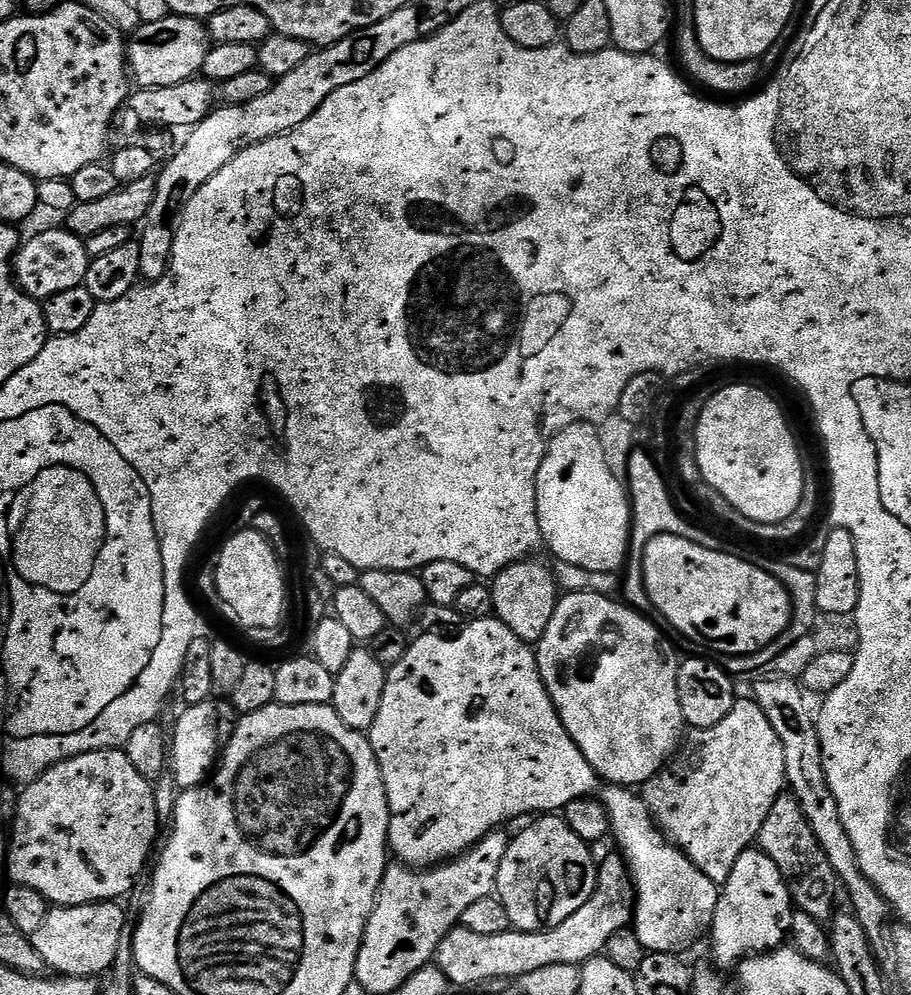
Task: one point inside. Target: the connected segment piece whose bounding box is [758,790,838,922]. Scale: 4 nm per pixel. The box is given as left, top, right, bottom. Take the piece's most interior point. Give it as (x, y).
(786, 838)

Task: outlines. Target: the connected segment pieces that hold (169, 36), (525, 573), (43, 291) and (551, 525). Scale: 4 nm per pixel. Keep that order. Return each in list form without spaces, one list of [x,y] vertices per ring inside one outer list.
[[[169,18],[163,22],[162,27],[159,30],[153,32],[156,33],[154,33],[149,40],[136,40],[133,44],[131,41],[126,48],[130,76],[137,89],[174,88],[182,82],[193,79],[193,77],[203,69],[210,51],[210,37],[208,35],[207,27],[205,27],[201,21]]]
[[[532,562],[512,564],[494,577],[492,592],[490,588],[490,608],[495,619],[501,620],[517,639],[538,642],[550,626],[550,618],[554,618],[562,589],[556,585],[556,576],[546,565],[528,563]]]
[[[70,230],[63,231],[44,232],[41,236],[34,237],[33,240],[25,239],[22,247],[17,251],[14,261],[14,280],[25,297],[31,298],[33,296],[36,299],[33,301],[47,302],[60,294],[66,294],[68,290],[74,290],[83,285],[90,263],[89,245],[74,232]]]
[[[581,422],[571,424],[563,428],[552,439],[552,445],[548,447],[548,453],[539,470],[538,482],[536,483],[536,501],[538,502],[538,518],[540,519],[540,534],[543,543],[548,544],[548,548],[564,564],[569,564],[572,568],[581,568],[584,572],[616,572],[625,567],[628,559],[629,537],[632,534],[632,506],[627,487],[622,483],[621,477],[616,476],[606,466],[606,454],[602,450],[602,438],[600,437],[600,428],[592,422]]]

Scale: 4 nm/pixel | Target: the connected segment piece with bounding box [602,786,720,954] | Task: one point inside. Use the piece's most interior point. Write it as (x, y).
(675, 902)

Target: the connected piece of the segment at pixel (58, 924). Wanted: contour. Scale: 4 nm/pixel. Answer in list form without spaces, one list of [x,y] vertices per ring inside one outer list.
[[[97,902],[94,904],[78,904],[69,908],[59,906],[49,907],[46,914],[46,922],[38,926],[38,930],[31,933],[32,945],[45,965],[53,969],[53,973],[62,976],[87,976],[99,977],[99,972],[107,973],[117,963],[120,955],[120,946],[125,943],[124,936],[124,912],[121,905],[116,902]]]

